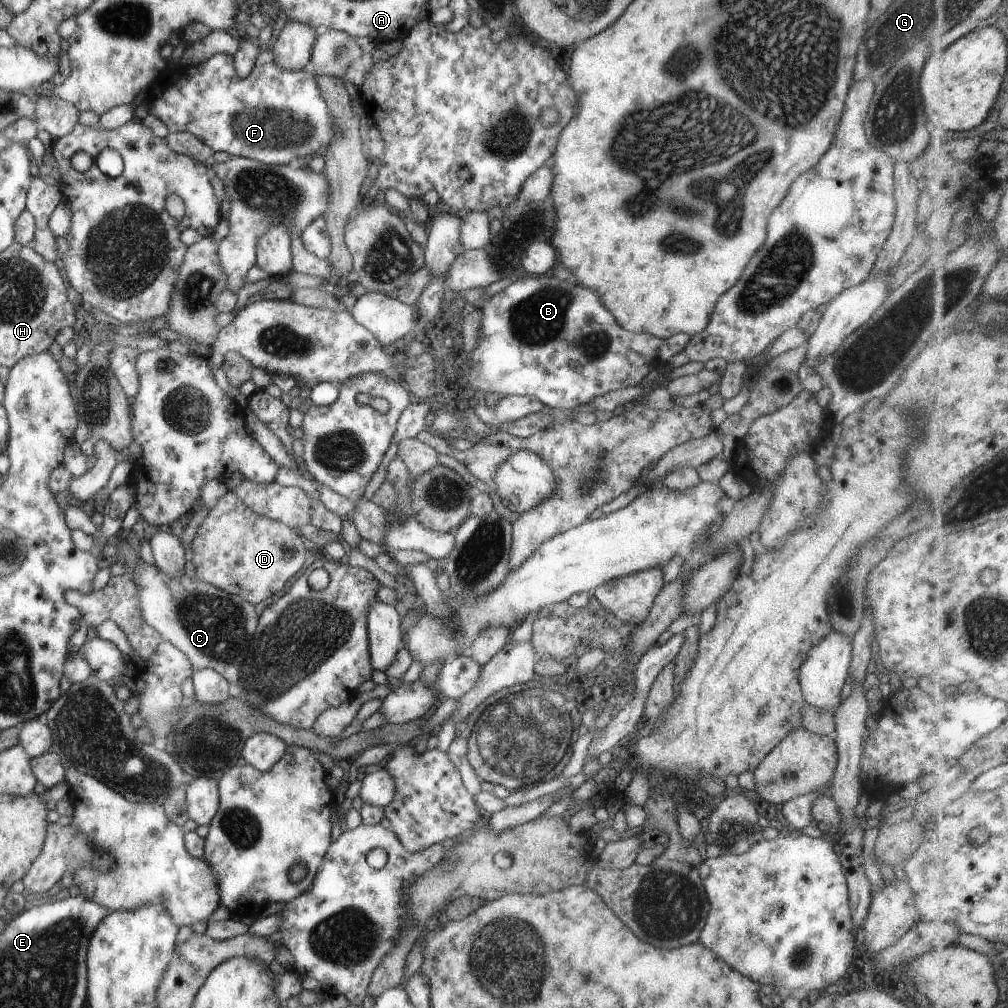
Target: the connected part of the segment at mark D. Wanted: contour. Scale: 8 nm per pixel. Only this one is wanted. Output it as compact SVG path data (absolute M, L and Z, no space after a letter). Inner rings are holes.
M231 491L219 497L191 540L195 578L256 605L281 590L305 562L309 545L296 530L249 510Z

